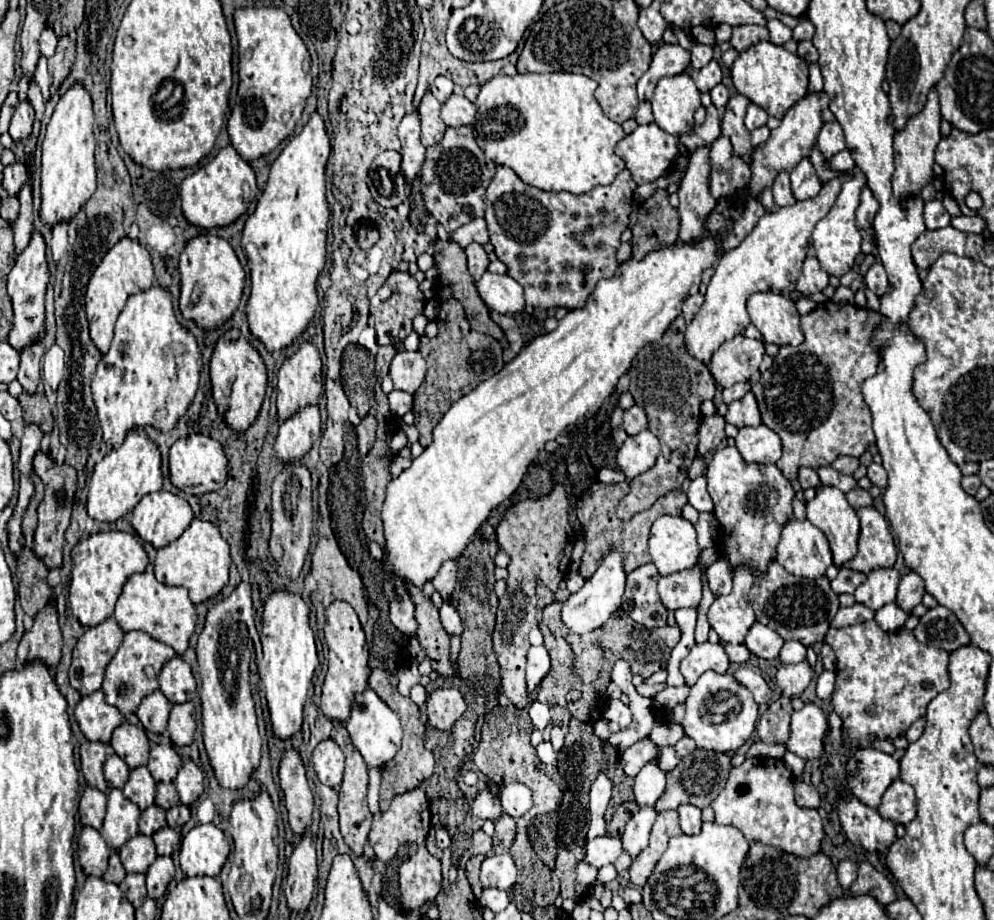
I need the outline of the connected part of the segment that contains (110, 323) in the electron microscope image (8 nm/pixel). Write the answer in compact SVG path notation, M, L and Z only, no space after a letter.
M122 238L104 256L100 266L92 274L92 278L88 282L88 290L86 290L86 316L88 316L88 324L90 324L90 338L102 354L106 354L108 348L110 348L112 334L114 334L114 324L116 324L116 318L122 312L126 300L132 294L148 290L152 284L154 284L154 270L152 270L150 254L136 240Z

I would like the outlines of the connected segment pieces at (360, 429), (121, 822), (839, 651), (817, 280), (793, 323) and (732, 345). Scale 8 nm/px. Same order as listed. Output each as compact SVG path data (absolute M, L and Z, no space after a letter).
M372 414L364 416L362 422L356 426L356 434L358 434L360 456L364 456L372 448L372 442L376 438L376 418Z
M116 788L108 794L108 812L104 818L104 830L100 830L106 844L112 852L120 852L120 848L138 834L138 818L140 808L124 798L124 794Z
M870 620L846 628L830 628L826 642L836 652L836 690L830 704L844 722L844 740L852 750L870 746L870 734L878 734L880 738L898 738L912 722L926 714L928 702L950 686L948 652L916 642L914 634L908 630L898 628L894 632L884 632L874 620Z
M806 258L796 290L804 294L814 294L814 292L822 292L826 286L828 286L828 274L820 268L816 258Z
M772 292L752 294L748 298L748 314L764 342L772 342L776 346L798 346L804 342L804 334L798 324L800 314L790 298Z
M742 334L724 342L710 360L710 372L714 380L728 388L736 382L746 382L758 372L764 356L764 342L746 338Z

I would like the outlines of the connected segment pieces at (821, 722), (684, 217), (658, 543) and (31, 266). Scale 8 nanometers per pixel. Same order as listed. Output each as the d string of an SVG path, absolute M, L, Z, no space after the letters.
M808 702L802 710L792 714L790 738L786 750L804 760L816 760L824 752L826 732L828 732L828 720L824 712L816 704Z
M698 146L688 156L688 168L678 188L680 198L680 242L692 242L704 234L704 218L716 204L710 194L708 146Z
M682 516L656 518L652 524L648 550L660 576L694 566L700 554L696 544L696 530Z
M32 230L30 244L16 258L16 266L8 274L8 294L14 304L14 328L8 336L8 344L12 344L16 350L22 350L24 346L44 336L44 296L48 282L50 282L50 270L46 260L46 242L38 230Z

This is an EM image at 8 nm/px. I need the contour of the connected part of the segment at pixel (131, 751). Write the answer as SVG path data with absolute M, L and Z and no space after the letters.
M124 722L120 728L116 728L110 746L132 770L138 766L146 766L148 762L148 752L150 752L148 736L142 728L134 724Z

